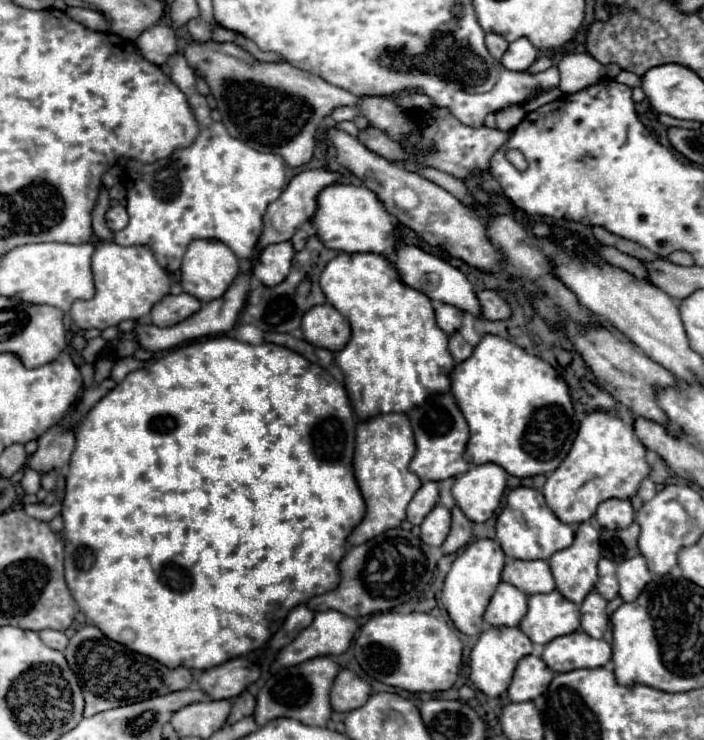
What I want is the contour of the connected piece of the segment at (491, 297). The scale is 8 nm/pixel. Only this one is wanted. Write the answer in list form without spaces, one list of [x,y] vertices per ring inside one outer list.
[[[482,290],[476,294],[480,302],[480,318],[484,320],[506,320],[510,316],[508,304],[494,292],[494,290]]]

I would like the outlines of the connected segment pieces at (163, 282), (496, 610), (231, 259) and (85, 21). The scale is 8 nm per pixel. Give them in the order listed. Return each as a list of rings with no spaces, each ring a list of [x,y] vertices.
[[[98,240],[92,254],[92,272],[96,296],[92,300],[76,300],[70,310],[74,324],[82,330],[104,330],[118,326],[122,320],[138,320],[170,294],[170,274],[158,264],[150,246],[120,246],[110,240]]]
[[[500,582],[486,608],[484,620],[490,626],[518,626],[528,610],[526,602],[528,596],[522,594],[516,586]]]
[[[194,240],[190,242],[184,260],[182,260],[182,288],[186,294],[198,298],[200,302],[210,302],[220,298],[230,284],[234,282],[234,278],[240,274],[240,262],[236,258],[236,254],[218,240]]]
[[[68,8],[66,10],[68,18],[72,18],[74,22],[82,22],[82,26],[90,28],[90,30],[98,30],[98,32],[108,32],[108,22],[102,14],[98,14],[96,10],[88,10],[88,8]]]

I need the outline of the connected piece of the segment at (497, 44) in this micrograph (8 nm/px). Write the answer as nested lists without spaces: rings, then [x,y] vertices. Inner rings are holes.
[[[490,32],[490,34],[486,34],[486,48],[488,48],[488,52],[490,52],[496,60],[500,60],[502,54],[506,52],[506,48],[508,48],[508,42],[506,42],[500,34]]]

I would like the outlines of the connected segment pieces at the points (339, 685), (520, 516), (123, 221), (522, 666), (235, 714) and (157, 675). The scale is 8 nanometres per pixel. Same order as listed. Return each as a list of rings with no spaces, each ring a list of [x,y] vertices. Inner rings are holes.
[[[342,670],[334,680],[330,702],[336,712],[350,712],[358,706],[364,706],[370,692],[370,684],[364,682],[356,672]]]
[[[518,486],[506,496],[506,506],[496,518],[496,540],[510,558],[518,560],[548,560],[554,552],[564,550],[574,540],[572,526],[560,522],[554,512],[546,506],[540,490]]]
[[[116,204],[112,206],[108,212],[106,212],[106,224],[112,232],[118,232],[122,230],[126,224],[128,224],[128,214],[126,214],[126,208]]]
[[[530,654],[522,658],[522,662],[518,662],[512,682],[506,690],[506,696],[512,702],[536,700],[540,694],[546,692],[552,678],[554,678],[554,672],[542,662],[542,658]]]
[[[244,690],[232,704],[232,712],[230,712],[230,718],[228,718],[228,724],[234,724],[238,720],[242,720],[244,716],[250,716],[254,712],[254,706],[256,706],[256,698]]]
[[[96,626],[80,628],[70,638],[64,656],[80,682],[84,694],[84,716],[94,716],[110,708],[128,706],[134,702],[142,702],[146,698],[156,698],[170,692],[186,690],[192,684],[192,674],[188,668],[184,666],[166,668],[158,660],[132,652],[126,646],[106,638]]]

